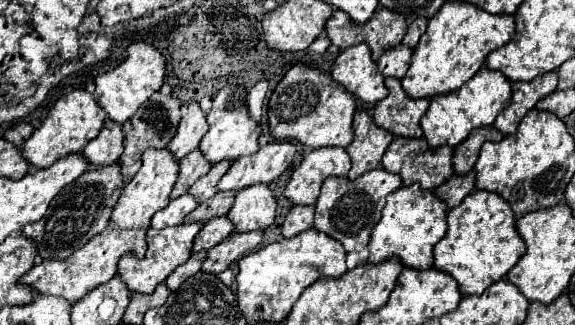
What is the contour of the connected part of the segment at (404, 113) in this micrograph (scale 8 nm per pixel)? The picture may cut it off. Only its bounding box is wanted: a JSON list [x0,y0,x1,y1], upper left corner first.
[374,78,428,138]

